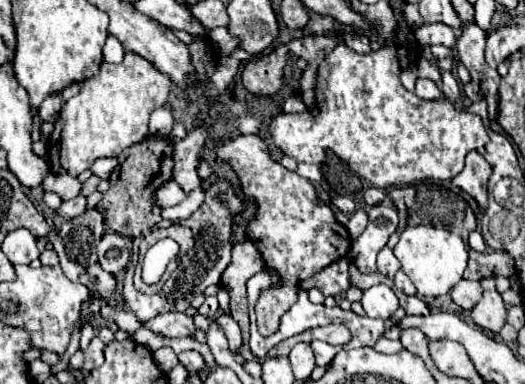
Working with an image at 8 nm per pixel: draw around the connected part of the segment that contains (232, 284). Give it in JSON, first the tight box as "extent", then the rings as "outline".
{"extent":[221,241,265,363],"outline":[[[245,241],[245,243],[239,243],[239,245],[233,247],[231,261],[229,261],[227,269],[221,275],[221,285],[231,295],[231,311],[229,313],[241,327],[243,343],[240,354],[247,361],[257,361],[259,363],[262,363],[263,359],[254,356],[249,346],[250,320],[249,315],[247,315],[245,283],[251,275],[261,271],[264,267],[265,263],[255,243]]]}

